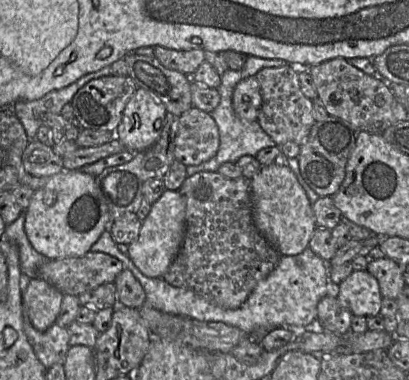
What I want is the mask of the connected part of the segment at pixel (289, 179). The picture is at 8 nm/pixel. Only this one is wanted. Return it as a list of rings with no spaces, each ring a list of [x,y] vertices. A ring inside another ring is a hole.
[[[281,153],[274,164],[263,166],[250,180],[250,195],[253,222],[258,231],[281,256],[294,256],[309,247],[318,226],[313,205],[296,175],[287,166],[287,160]]]

